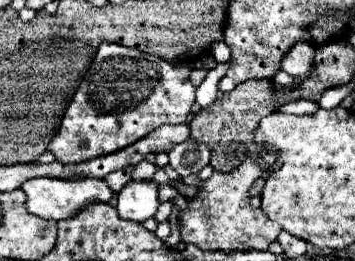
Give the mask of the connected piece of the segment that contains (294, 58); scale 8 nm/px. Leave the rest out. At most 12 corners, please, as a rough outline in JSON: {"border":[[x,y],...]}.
{"border":[[292,47],[282,59],[282,71],[304,77],[314,65],[314,47]]}

